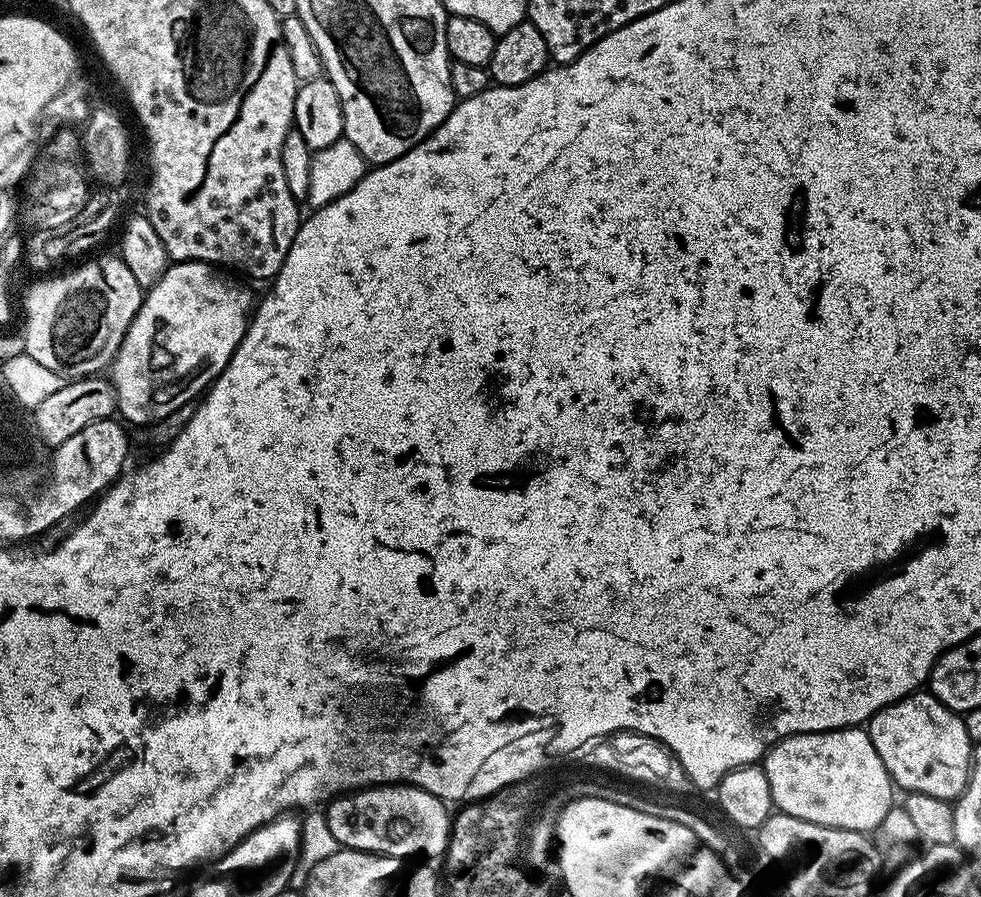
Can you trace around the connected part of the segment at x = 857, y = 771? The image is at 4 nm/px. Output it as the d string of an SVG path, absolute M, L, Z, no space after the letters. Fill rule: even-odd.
M853 726L850 728L835 728L829 732L800 732L797 736L788 736L785 740L779 740L773 744L762 757L762 767L766 774L766 782L770 782L770 794L772 795L772 803L779 811L790 814L794 818L802 818L806 822L814 822L818 826L826 826L827 828L845 828L851 832L862 832L865 834L879 829L882 818L886 818L886 814L894 806L892 800L892 792L894 793L894 785L891 776L889 776L886 766L882 762L882 758L878 758L878 750L874 750L874 742L870 742L867 731L863 727Z

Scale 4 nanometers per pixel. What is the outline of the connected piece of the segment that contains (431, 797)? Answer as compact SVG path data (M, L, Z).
M373 784L370 788L358 788L355 792L345 792L329 801L323 809L326 826L334 838L338 838L341 849L353 848L355 852L375 852L378 856L440 856L450 848L450 812L448 804L434 794L416 788L412 784Z

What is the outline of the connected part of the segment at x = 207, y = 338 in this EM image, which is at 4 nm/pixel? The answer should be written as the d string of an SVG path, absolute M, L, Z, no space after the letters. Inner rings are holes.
M200 260L172 262L160 280L145 291L142 306L130 322L122 338L122 346L110 365L116 407L129 425L154 424L178 410L178 406L193 403L230 362L250 323L250 308L248 312L247 294L238 285L231 284L220 272L223 271Z

